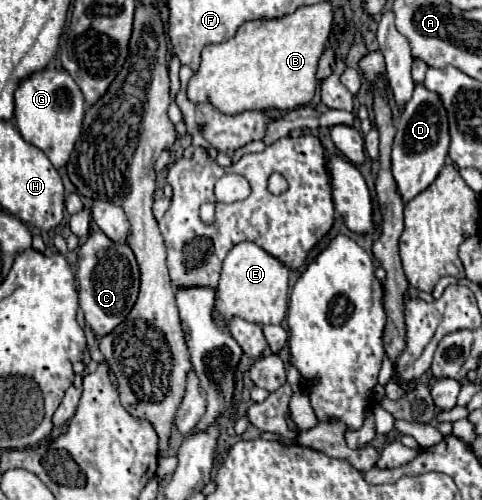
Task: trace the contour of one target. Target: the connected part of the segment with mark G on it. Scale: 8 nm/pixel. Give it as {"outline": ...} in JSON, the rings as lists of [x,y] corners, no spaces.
{"outline":[[[46,68],[20,82],[16,90],[16,126],[26,142],[40,148],[56,168],[68,164],[68,156],[82,132],[84,96],[72,76],[64,70]]]}

